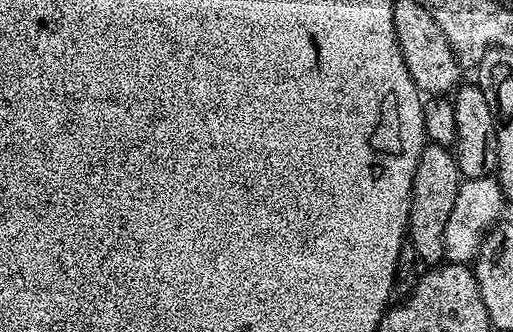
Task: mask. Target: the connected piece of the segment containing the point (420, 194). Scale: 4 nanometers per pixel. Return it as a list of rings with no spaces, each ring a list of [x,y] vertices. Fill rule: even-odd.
[[[429,143],[419,157],[419,165],[415,169],[415,181],[411,193],[411,213],[409,214],[408,242],[413,243],[413,251],[425,265],[437,265],[445,259],[445,248],[442,244],[443,229],[447,225],[447,217],[451,217],[451,205],[455,205],[455,197],[459,193],[463,176],[457,168],[456,154],[450,148],[440,147],[437,143]]]

